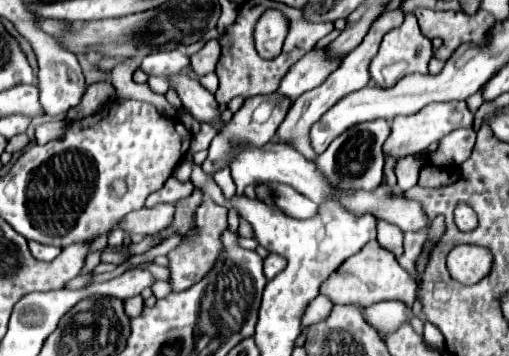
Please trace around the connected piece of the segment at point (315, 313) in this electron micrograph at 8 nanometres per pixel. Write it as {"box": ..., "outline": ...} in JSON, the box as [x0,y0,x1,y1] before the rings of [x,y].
{"box":[302,294,334,326],"outline":[[[318,294],[312,302],[308,302],[308,306],[304,310],[304,316],[302,316],[302,326],[310,326],[310,324],[316,324],[318,320],[324,320],[324,316],[330,314],[332,306],[334,304],[328,298]]]}

